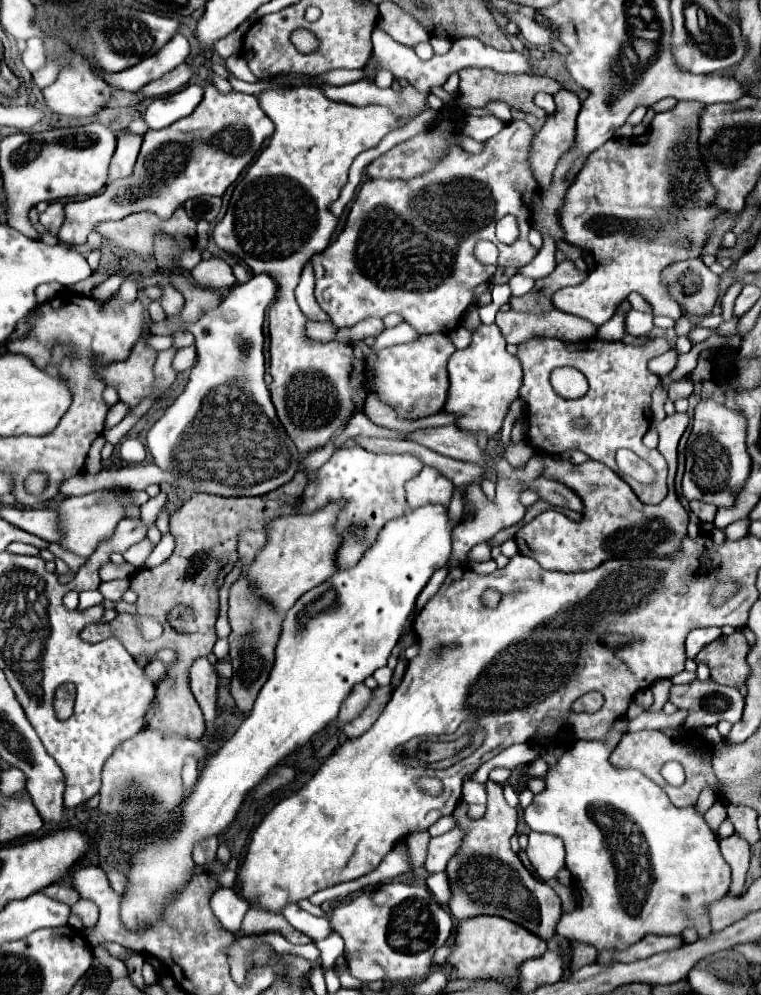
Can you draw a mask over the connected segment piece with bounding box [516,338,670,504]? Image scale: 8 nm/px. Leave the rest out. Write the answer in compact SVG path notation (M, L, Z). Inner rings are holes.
M532 338L518 346L518 360L524 368L524 382L520 388L520 398L528 404L526 416L528 416L528 442L536 450L542 448L542 452L548 454L562 454L564 450L582 450L590 458L596 458L598 462L606 464L614 472L618 472L636 492L636 496L644 504L658 504L666 498L668 486L666 486L666 474L668 466L664 456L658 450L650 450L642 444L642 436L646 434L652 410L650 410L650 394L658 386L660 378L648 370L648 362L660 354L664 354L670 348L668 340L654 338L648 340L644 348L636 348L632 344L624 342L606 342L606 340L584 340L576 342L562 342L556 338ZM560 366L572 366L578 368L588 378L588 392L578 400L566 400L558 396L550 384L550 372ZM584 418L588 420L588 428L576 428L574 420ZM628 448L636 452L640 458L644 458L652 468L656 470L658 478L656 484L646 486L636 482L630 476L624 476L614 460L616 450Z

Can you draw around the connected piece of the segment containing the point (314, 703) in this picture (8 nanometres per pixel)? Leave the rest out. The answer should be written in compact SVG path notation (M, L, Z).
M426 504L426 506L422 506L422 508L416 508L416 510L410 510L410 512L402 514L400 518L394 518L394 520L386 522L384 528L378 532L378 540L364 552L364 556L360 558L358 564L354 564L354 566L350 566L350 568L338 570L332 578L328 578L326 582L322 582L322 584L316 586L314 590L306 592L306 594L296 602L296 606L288 610L288 614L286 614L286 618L284 618L284 624L282 624L282 636L280 636L280 642L278 642L278 648L276 648L276 662L274 662L274 668L272 668L272 672L270 672L268 682L262 686L262 690L260 690L260 694L258 694L258 698L256 698L256 704L254 704L250 716L240 724L240 728L234 732L234 736L228 738L228 740L206 760L206 766L204 766L204 770L200 772L198 782L194 784L192 792L184 798L184 802L182 802L182 806L180 806L180 808L182 808L182 810L180 810L180 824L178 824L176 832L174 832L170 838L166 838L166 840L146 842L146 844L142 844L138 850L134 850L134 852L130 854L130 868L128 868L128 874L126 874L128 884L126 884L126 890L124 890L124 894L122 894L122 906L120 906L120 908L122 908L122 910L120 910L120 912L122 912L120 916L122 916L122 924L124 924L126 930L138 932L140 928L150 928L150 926L154 926L154 922L160 920L162 912L174 902L174 898L176 898L176 896L186 888L186 884L192 880L192 870L194 870L194 866L196 866L196 862L192 860L192 848L194 848L194 844L200 842L200 840L206 840L206 838L210 838L210 836L218 836L220 832L224 832L224 830L234 822L234 818L236 818L236 814L238 814L238 810L240 810L240 806L242 806L246 794L248 794L250 790L254 790L254 786L258 786L260 780L262 780L266 774L270 774L272 768L276 768L276 766L282 764L288 756L292 756L294 752L298 752L316 732L320 732L326 724L330 724L330 722L338 716L340 704L342 704L344 698L350 694L350 690L352 690L354 684L364 682L368 676L372 676L372 672L374 672L376 668L386 666L386 660L388 660L392 648L394 648L396 642L400 640L402 632L410 626L410 614L414 612L414 604L416 604L418 594L422 592L422 588L426 586L426 582L430 580L430 576L436 572L436 568L446 566L446 562L450 560L450 552L452 552L452 532L454 532L456 524L460 524L462 520L464 520L464 518L460 518L458 522L450 520L450 512L448 512L446 506L440 506L440 504Z

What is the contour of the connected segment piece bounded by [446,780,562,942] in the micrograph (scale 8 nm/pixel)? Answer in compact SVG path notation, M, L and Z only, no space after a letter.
M488 780L488 810L480 820L470 820L466 816L468 806L460 802L454 810L454 818L458 826L464 828L468 834L458 850L458 854L448 862L448 878L452 886L452 900L450 912L454 918L464 920L478 914L494 914L508 918L532 934L538 934L542 940L552 940L556 934L556 926L562 918L562 904L556 892L544 884L542 880L534 878L520 858L510 848L510 838L516 832L518 824L518 810L508 806L502 794L502 786Z

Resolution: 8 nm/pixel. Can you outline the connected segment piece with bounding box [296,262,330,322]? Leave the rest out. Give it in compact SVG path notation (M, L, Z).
M306 262L302 276L300 276L300 284L296 288L296 300L302 308L302 312L310 318L310 320L318 320L318 322L330 322L328 314L324 314L314 298L314 268L310 266L310 262Z

